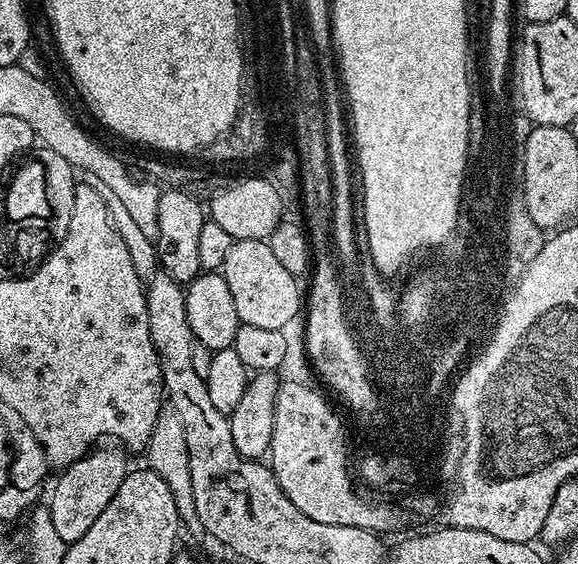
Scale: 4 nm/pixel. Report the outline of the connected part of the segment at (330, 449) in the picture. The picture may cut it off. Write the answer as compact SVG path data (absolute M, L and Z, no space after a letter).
M285 379L278 390L270 449L270 467L278 486L286 498L314 522L358 526L377 534L392 534L396 512L392 512L392 508L375 508L359 491L356 493L348 473L348 436L344 433L344 424L328 405L329 397L316 388L300 380Z

